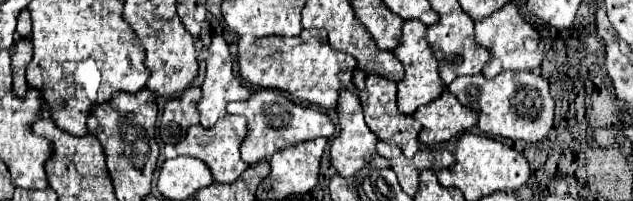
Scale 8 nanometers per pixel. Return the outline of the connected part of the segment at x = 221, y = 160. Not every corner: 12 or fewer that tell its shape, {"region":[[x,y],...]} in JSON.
{"region":[[244,117],[212,129],[190,127],[178,155],[202,159],[214,181],[234,183],[248,169],[240,145]]}

